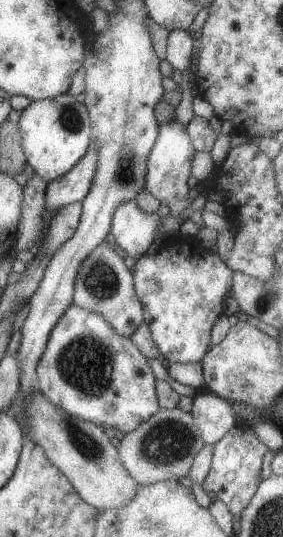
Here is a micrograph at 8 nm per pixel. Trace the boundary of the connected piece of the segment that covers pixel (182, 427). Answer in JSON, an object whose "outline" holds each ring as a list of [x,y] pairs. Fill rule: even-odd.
{"outline":[[[159,408],[147,421],[140,423],[131,433],[126,433],[117,445],[117,455],[123,469],[139,486],[158,481],[178,481],[191,469],[193,457],[199,453],[203,439],[189,412],[175,408]]]}

